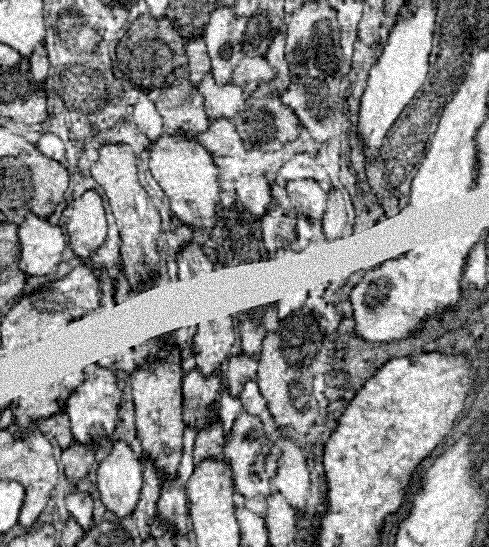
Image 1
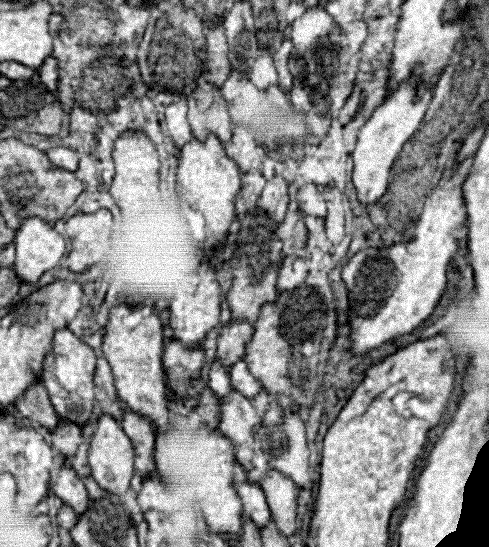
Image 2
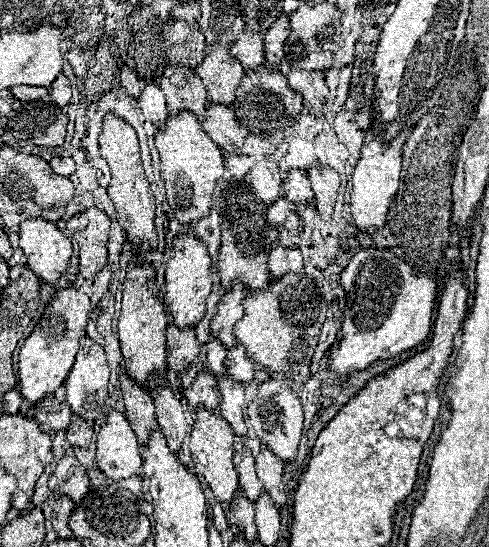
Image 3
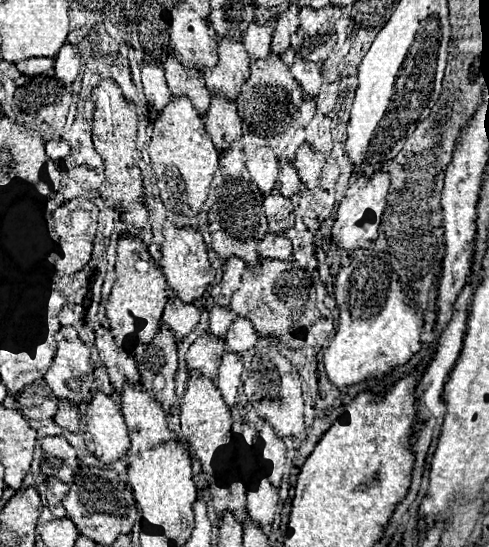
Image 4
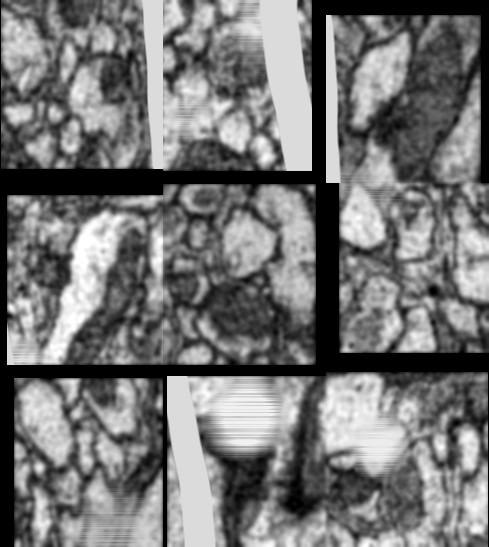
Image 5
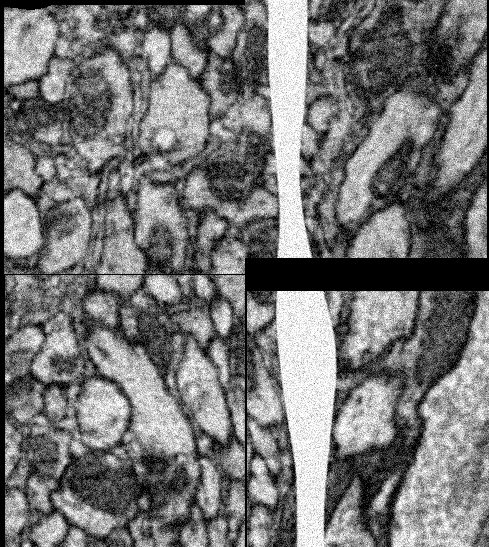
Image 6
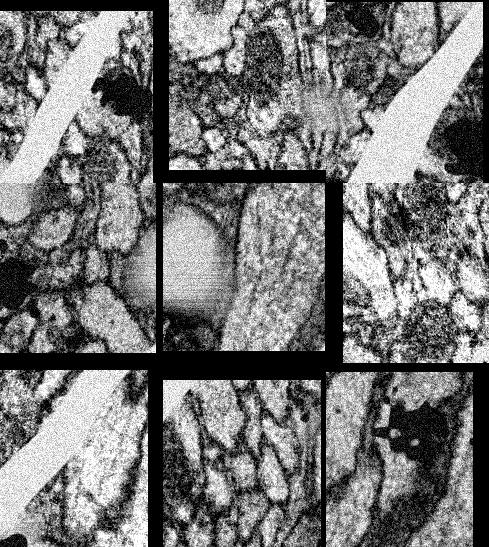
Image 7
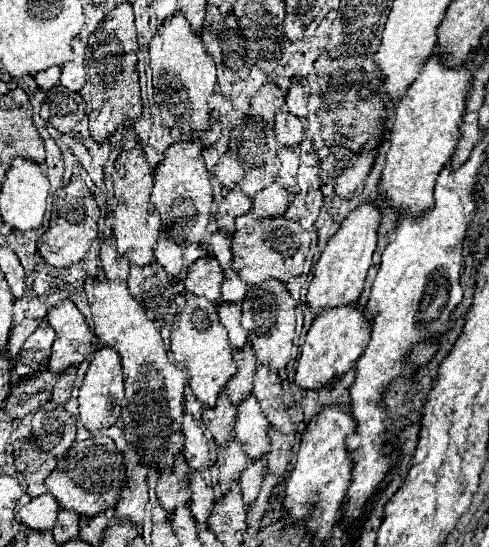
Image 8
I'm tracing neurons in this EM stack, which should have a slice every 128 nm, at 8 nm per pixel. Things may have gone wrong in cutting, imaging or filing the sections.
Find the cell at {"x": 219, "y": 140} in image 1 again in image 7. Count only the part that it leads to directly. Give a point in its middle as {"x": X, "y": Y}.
{"x": 388, "y": 228}

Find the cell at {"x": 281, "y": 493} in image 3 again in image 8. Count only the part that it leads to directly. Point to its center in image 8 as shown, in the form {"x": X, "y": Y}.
{"x": 267, "y": 387}

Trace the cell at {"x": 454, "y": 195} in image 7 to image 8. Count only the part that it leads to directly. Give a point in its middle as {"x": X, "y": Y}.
{"x": 293, "y": 29}

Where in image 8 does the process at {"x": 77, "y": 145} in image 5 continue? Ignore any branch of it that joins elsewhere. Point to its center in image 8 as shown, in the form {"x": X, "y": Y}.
{"x": 234, "y": 291}

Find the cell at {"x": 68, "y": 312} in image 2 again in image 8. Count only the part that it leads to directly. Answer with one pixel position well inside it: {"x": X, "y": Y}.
{"x": 34, "y": 356}

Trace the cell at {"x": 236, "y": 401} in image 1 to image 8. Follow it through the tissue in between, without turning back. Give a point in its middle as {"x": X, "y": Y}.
{"x": 221, "y": 246}

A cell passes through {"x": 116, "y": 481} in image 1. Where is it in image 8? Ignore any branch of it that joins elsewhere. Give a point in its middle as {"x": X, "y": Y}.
{"x": 102, "y": 391}

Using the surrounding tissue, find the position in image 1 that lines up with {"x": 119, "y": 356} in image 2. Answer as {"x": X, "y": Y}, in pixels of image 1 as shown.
{"x": 145, "y": 377}

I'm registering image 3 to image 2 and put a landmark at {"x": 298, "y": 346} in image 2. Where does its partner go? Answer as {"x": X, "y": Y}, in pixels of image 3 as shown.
{"x": 300, "y": 344}

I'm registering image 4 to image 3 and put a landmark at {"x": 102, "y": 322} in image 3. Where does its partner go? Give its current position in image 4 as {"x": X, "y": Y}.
{"x": 88, "y": 317}

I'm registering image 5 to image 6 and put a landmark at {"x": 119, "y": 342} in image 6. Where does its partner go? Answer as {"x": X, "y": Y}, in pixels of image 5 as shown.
{"x": 474, "y": 324}

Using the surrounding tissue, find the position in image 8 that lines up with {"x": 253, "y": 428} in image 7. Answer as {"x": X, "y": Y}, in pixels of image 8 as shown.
{"x": 243, "y": 396}

